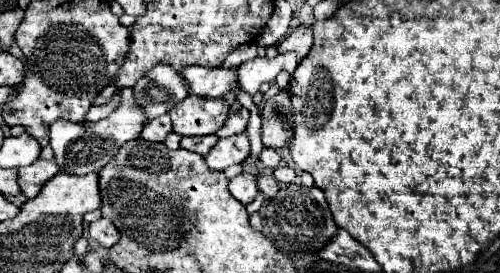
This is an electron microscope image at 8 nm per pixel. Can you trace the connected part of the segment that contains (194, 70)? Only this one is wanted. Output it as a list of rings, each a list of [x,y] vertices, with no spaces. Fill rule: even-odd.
[[[187,67],[183,73],[193,95],[225,97],[239,85],[237,67]]]

